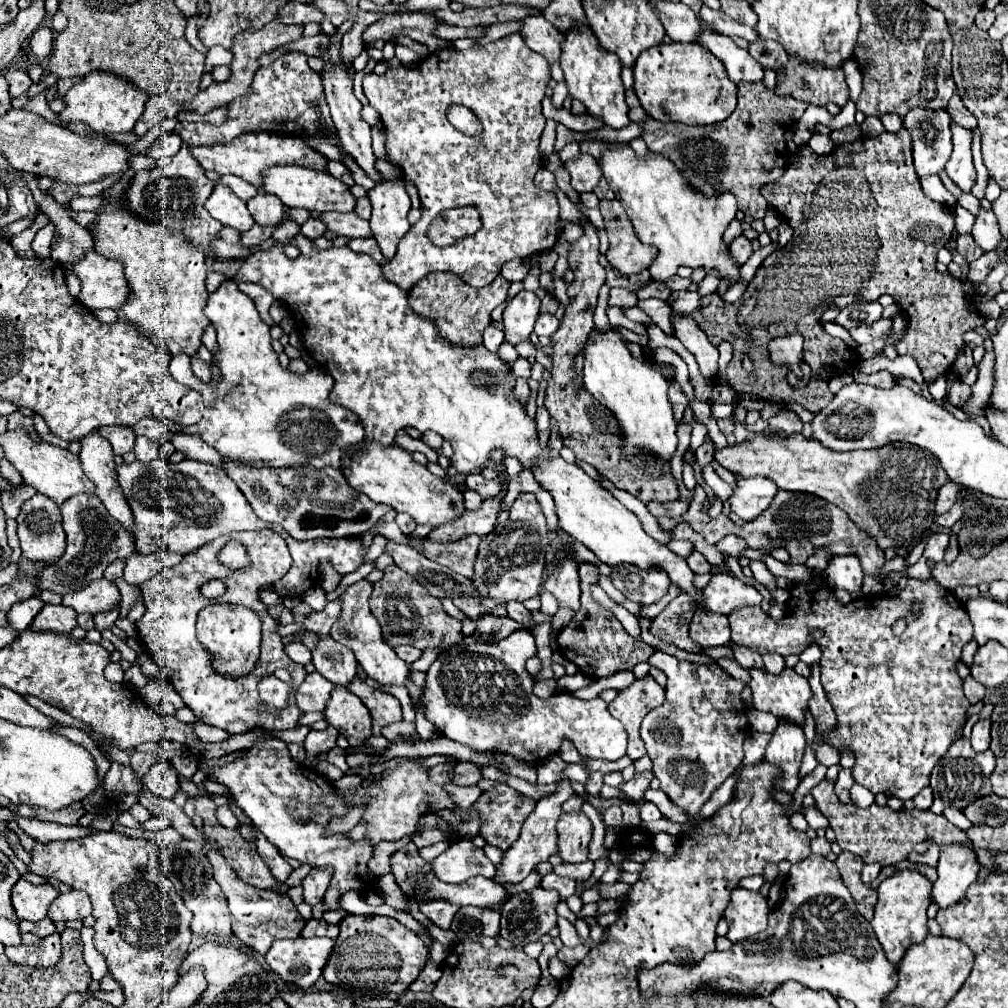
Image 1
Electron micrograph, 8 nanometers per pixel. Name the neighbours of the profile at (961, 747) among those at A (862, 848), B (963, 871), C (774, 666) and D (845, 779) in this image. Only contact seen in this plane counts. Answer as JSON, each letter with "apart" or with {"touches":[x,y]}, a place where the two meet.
{"A":{"touches":[934,812]},"B":"apart","C":"apart","D":"apart"}

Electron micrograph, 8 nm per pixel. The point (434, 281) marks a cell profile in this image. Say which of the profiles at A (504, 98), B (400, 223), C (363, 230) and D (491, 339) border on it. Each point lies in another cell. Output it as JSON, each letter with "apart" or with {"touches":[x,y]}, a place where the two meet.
{"A":{"touches":[457,276]},"B":"apart","C":"apart","D":{"touches":[483,331]}}

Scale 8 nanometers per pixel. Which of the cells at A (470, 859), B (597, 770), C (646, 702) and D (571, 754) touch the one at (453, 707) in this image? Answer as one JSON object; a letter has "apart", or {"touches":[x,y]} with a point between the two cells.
{"A":"apart","B":{"touches":[604,758]},"C":{"touches":[623,726]},"D":{"touches":[573,746]}}

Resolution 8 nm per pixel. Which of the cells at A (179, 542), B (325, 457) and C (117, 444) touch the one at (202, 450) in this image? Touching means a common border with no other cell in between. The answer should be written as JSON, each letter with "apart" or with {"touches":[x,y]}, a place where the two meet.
{"A":{"touches":[204,462]},"B":{"touches":[200,439]},"C":"apart"}

